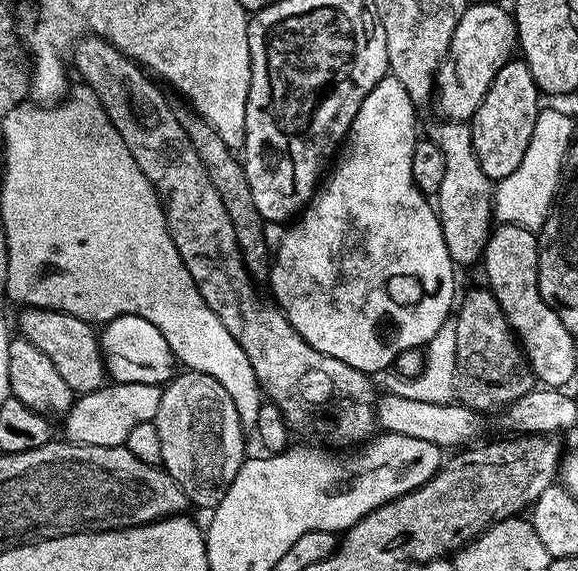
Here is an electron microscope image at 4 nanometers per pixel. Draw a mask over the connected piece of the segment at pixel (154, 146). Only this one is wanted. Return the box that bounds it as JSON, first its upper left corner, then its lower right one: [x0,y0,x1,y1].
[72,36,376,446]

